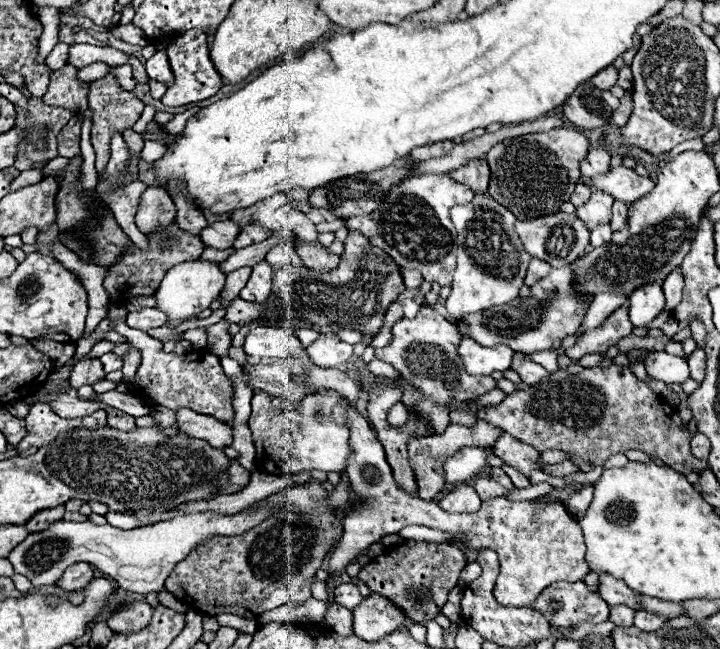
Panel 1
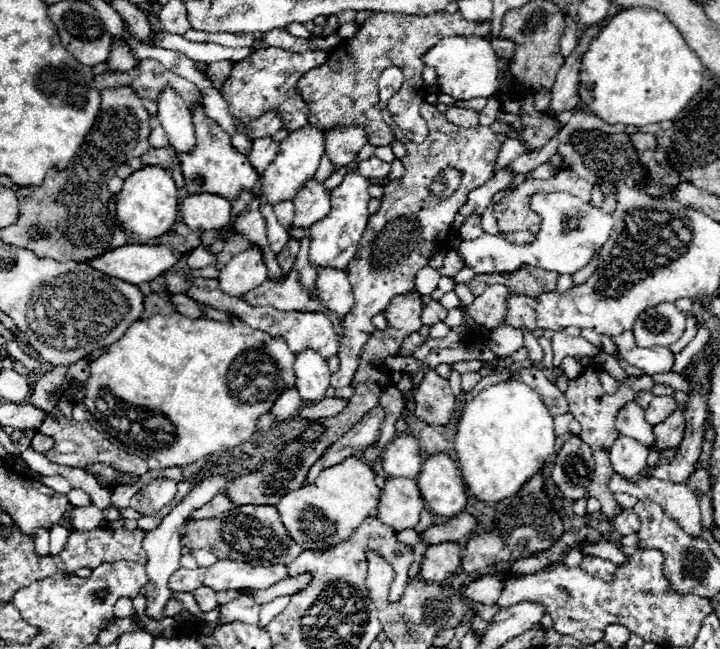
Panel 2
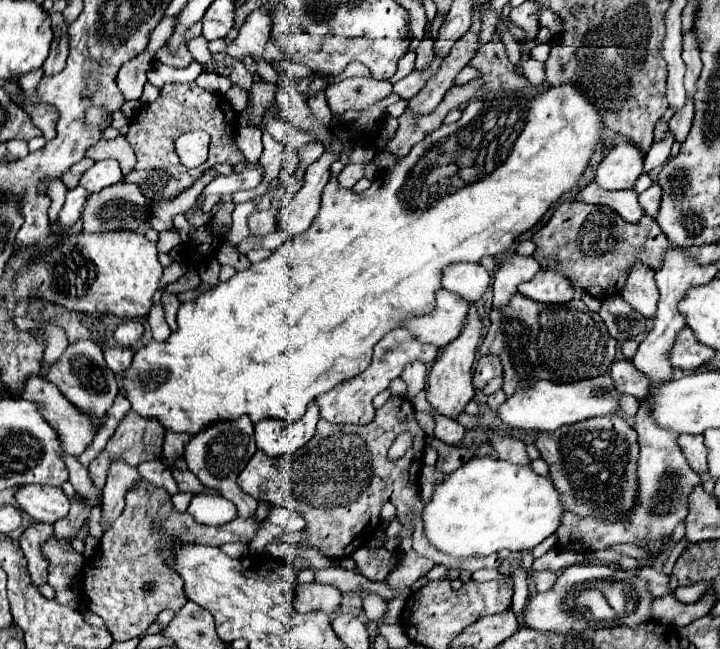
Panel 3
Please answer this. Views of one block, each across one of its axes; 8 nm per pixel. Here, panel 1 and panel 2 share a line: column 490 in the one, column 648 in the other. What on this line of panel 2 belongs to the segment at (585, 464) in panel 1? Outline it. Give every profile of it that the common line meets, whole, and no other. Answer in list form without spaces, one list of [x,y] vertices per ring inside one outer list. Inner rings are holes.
[[[654,396],[650,406],[646,408],[646,422],[656,426],[666,420],[674,410],[678,410],[678,402],[672,396]]]

